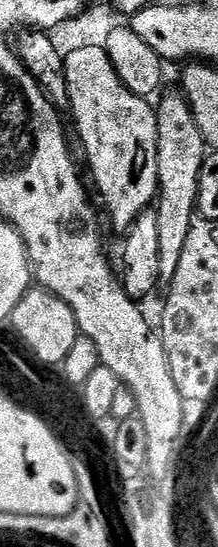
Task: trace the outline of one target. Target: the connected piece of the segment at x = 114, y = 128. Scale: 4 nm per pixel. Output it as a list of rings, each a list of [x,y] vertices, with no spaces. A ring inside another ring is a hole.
[[[103,46],[76,47],[64,55],[66,85],[70,93],[70,115],[76,118],[76,127],[80,130],[80,139],[84,142],[84,151],[88,154],[88,167],[92,170],[92,179],[96,182],[96,191],[108,210],[114,226],[120,233],[127,232],[143,211],[153,206],[158,195],[158,121],[151,103],[145,96],[136,95],[123,83],[105,53]]]

